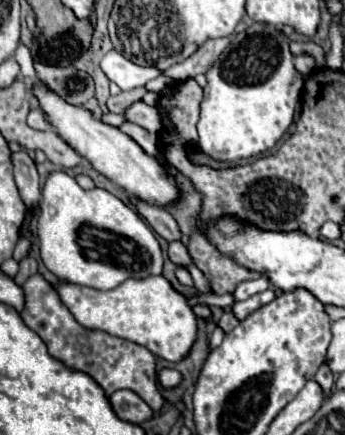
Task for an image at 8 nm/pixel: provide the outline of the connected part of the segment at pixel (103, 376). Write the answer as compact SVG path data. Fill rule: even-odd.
M41 275L29 277L23 285L23 293L25 293L25 307L21 311L21 319L29 329L33 329L43 339L51 357L55 357L57 361L61 361L65 367L73 371L81 371L93 377L107 397L111 397L113 391L131 389L151 409L155 411L161 409L163 397L155 385L155 355L147 347L131 343L121 337L113 337L105 331L83 329L73 319L69 309L59 301L51 283L45 281Z

